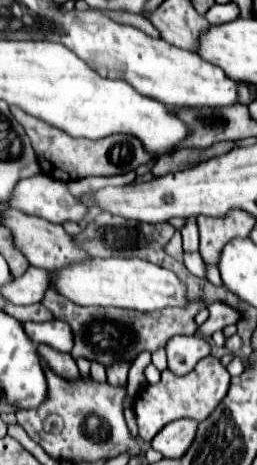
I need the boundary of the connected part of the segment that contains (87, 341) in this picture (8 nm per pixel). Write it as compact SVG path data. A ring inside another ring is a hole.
M48 289L44 299L40 301L54 319L66 321L74 331L74 357L86 357L90 361L98 361L104 367L112 365L116 359L134 361L138 353L144 349L156 351L166 345L172 335L194 335L198 325L194 325L194 317L204 307L204 301L188 301L188 309L162 309L160 313L136 313L128 309L108 309L108 307L80 307L66 297L60 297L54 289Z

